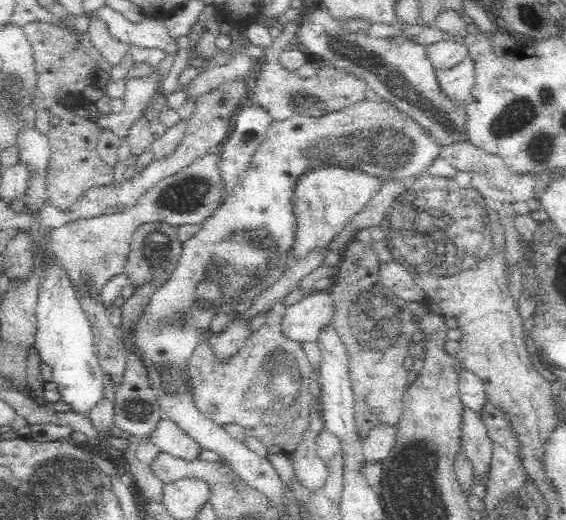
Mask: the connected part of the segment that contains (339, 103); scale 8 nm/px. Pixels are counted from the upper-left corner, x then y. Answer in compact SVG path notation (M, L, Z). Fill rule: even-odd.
M291 21L284 25L279 33L276 33L273 43L269 47L263 48L263 64L257 69L259 78L251 83L251 96L244 106L262 104L271 114L273 121L287 120L297 115L302 115L301 104L299 101L314 101L318 104L318 109L326 113L339 112L352 104L362 102L369 91L369 85L356 73L335 68L326 61L312 78L300 78L295 72L291 72L281 65L279 54L282 49L294 46L297 42L298 21Z

